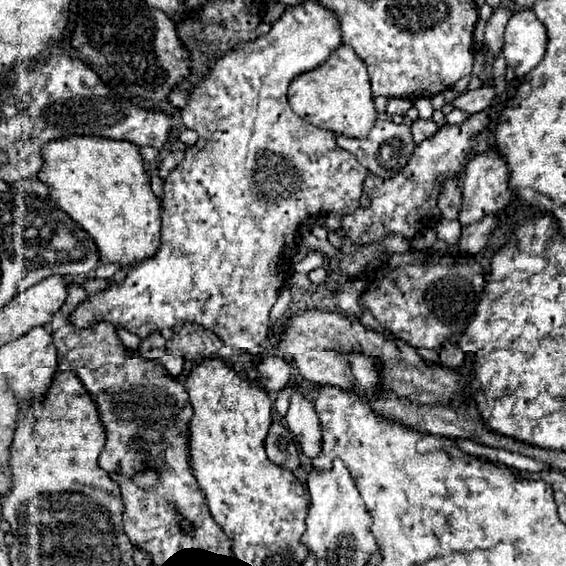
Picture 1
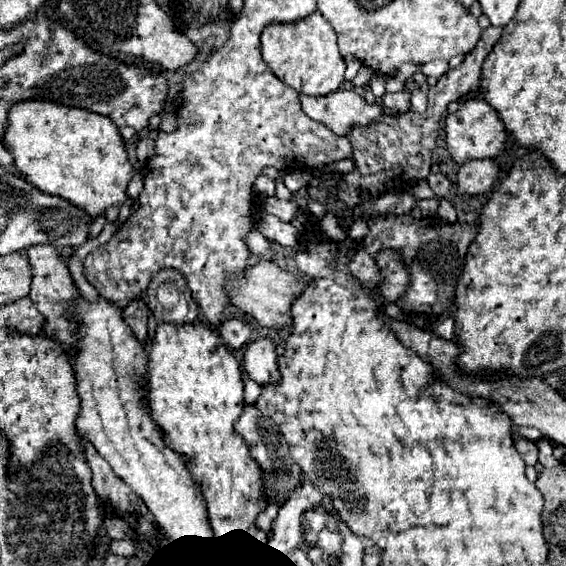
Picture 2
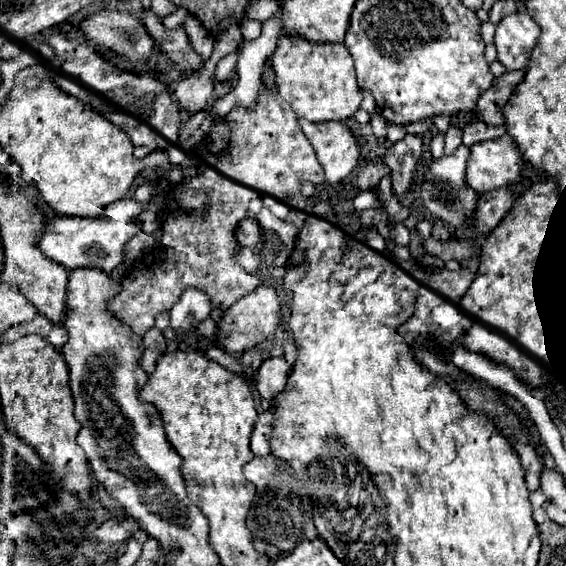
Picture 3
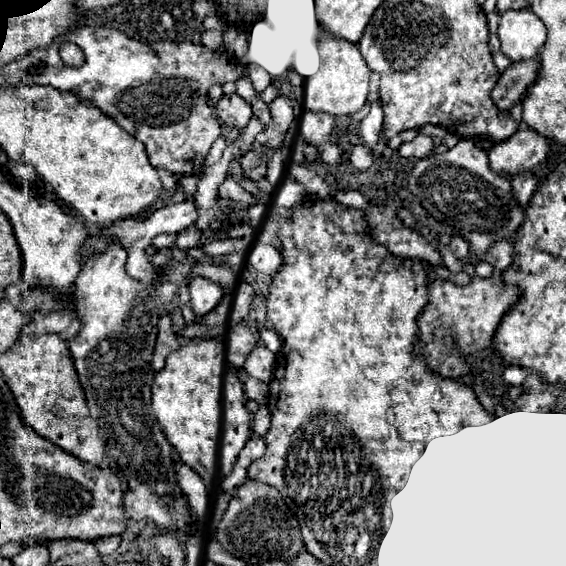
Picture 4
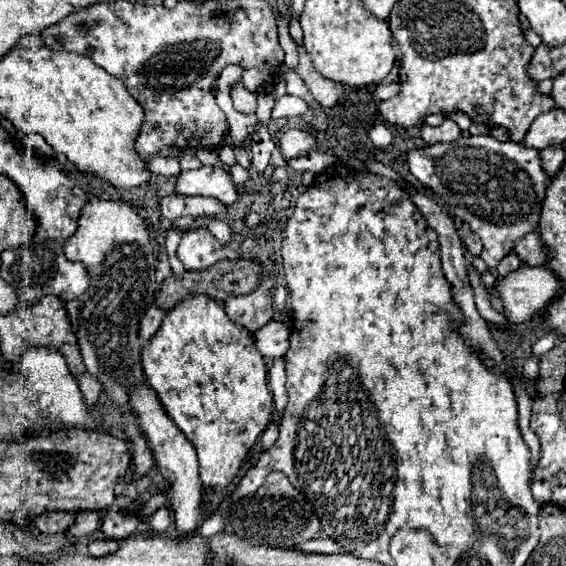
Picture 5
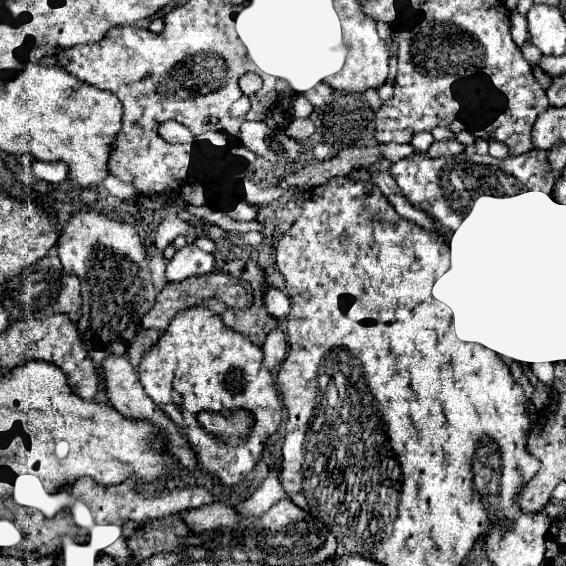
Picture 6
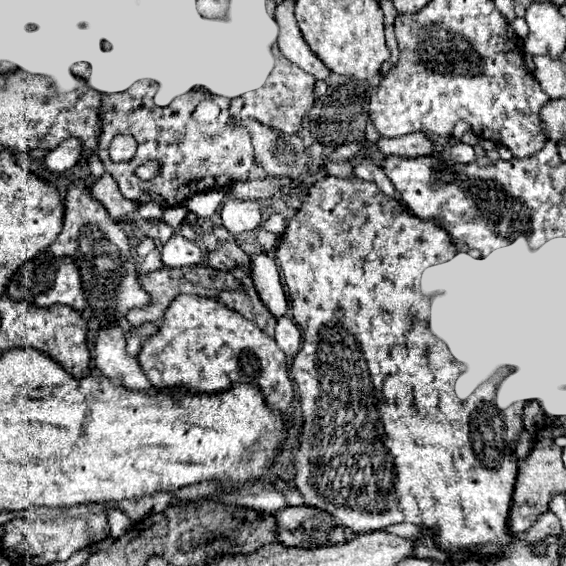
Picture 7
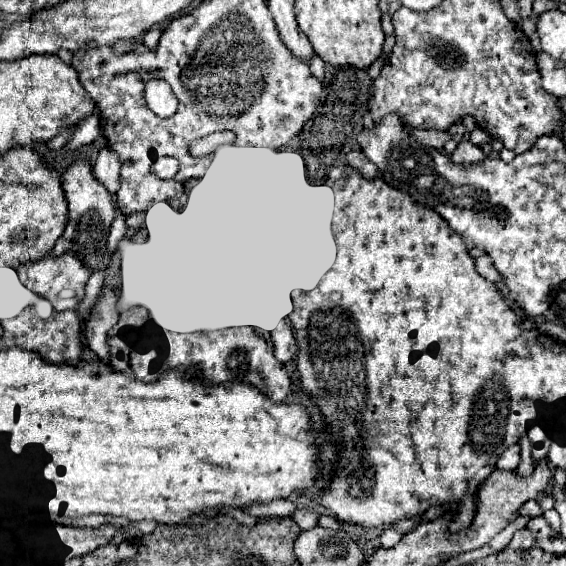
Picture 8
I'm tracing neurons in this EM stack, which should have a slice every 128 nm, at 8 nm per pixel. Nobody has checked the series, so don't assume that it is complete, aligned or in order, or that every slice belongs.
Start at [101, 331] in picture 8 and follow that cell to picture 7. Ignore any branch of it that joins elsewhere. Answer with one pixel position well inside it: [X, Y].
[110, 343]

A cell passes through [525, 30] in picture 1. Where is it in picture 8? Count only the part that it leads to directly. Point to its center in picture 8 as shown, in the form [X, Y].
[562, 38]

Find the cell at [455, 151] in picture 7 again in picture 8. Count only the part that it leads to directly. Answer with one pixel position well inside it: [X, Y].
[467, 154]

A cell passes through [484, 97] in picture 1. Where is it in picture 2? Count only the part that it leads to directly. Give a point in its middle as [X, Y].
[436, 69]

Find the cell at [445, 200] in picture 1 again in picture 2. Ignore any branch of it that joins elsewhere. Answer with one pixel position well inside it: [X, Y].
[440, 184]

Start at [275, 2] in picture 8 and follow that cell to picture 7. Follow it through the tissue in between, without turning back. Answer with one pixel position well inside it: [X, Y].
[292, 44]

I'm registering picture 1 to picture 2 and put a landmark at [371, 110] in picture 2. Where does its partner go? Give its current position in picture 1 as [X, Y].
[399, 145]

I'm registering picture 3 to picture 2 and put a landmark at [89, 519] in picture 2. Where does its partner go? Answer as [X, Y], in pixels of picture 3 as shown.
[95, 541]

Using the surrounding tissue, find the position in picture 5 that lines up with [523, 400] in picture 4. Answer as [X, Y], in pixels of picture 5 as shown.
[532, 385]

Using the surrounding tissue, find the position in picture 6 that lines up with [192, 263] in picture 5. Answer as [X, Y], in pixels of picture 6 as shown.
[193, 285]

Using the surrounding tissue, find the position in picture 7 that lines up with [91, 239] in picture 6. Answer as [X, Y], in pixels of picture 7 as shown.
[88, 235]

